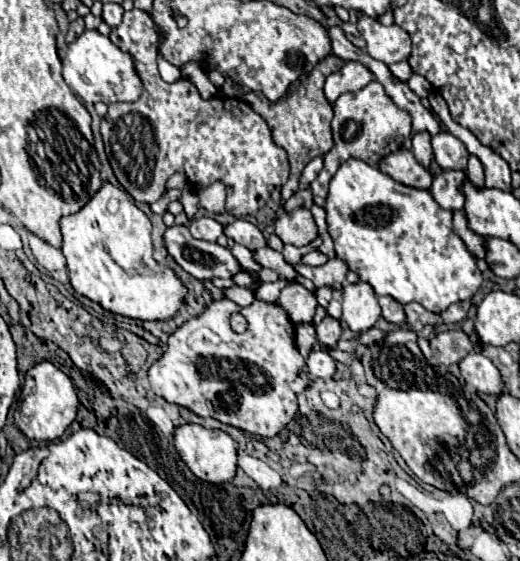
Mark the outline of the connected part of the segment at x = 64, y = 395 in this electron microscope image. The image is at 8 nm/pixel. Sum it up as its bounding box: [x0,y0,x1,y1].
[18,362,78,442]

